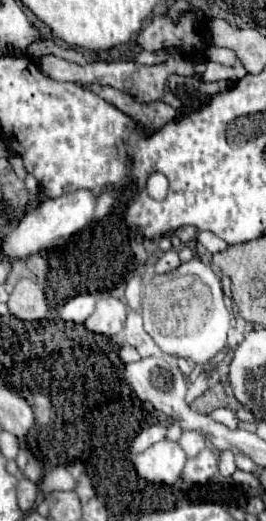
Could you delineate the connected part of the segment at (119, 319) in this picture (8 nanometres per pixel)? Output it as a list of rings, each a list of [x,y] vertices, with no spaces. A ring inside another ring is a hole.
[[[106,297],[100,299],[94,313],[84,321],[84,327],[92,333],[114,337],[126,321],[126,305],[120,299]]]

